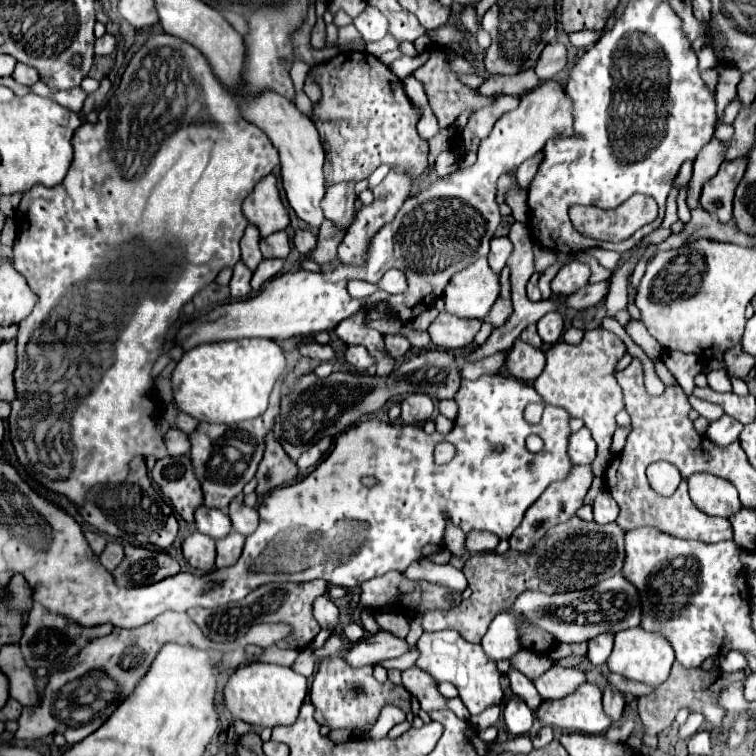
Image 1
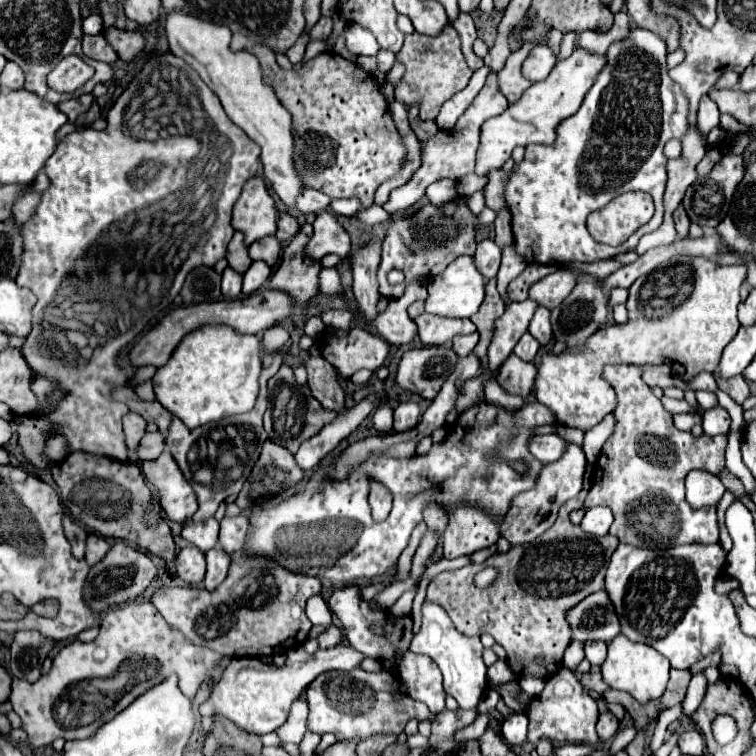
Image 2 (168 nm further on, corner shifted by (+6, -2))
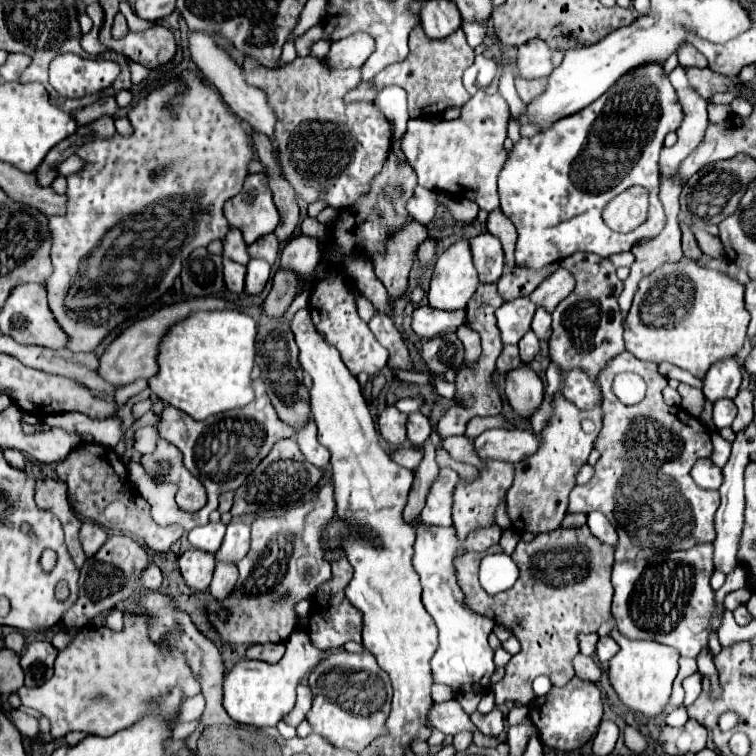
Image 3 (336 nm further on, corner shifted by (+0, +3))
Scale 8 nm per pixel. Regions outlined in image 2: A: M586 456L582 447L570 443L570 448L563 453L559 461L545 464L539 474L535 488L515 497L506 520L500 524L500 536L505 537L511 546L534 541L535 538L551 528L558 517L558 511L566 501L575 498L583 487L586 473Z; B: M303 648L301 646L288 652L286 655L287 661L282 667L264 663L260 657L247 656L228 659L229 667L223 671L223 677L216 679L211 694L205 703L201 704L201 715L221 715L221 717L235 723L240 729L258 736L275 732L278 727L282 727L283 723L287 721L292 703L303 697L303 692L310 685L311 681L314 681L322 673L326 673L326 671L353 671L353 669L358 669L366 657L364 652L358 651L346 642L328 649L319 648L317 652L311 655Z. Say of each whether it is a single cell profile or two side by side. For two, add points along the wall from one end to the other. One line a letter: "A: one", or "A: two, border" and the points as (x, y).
A: one
B: one

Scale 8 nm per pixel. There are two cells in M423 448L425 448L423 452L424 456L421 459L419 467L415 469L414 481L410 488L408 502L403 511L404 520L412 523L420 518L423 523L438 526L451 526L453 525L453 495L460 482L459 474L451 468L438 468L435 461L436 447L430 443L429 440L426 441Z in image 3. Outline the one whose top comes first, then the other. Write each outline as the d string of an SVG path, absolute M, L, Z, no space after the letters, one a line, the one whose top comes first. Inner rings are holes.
M428 440L423 445L423 448L425 448L424 456L421 459L419 467L415 469L414 481L410 488L408 502L403 511L404 520L409 523L416 522L420 517L427 492L435 478L439 475L440 470L435 461L436 447Z
M440 468L439 475L431 484L420 512L423 523L451 526L454 492L460 482L459 474L451 468Z

